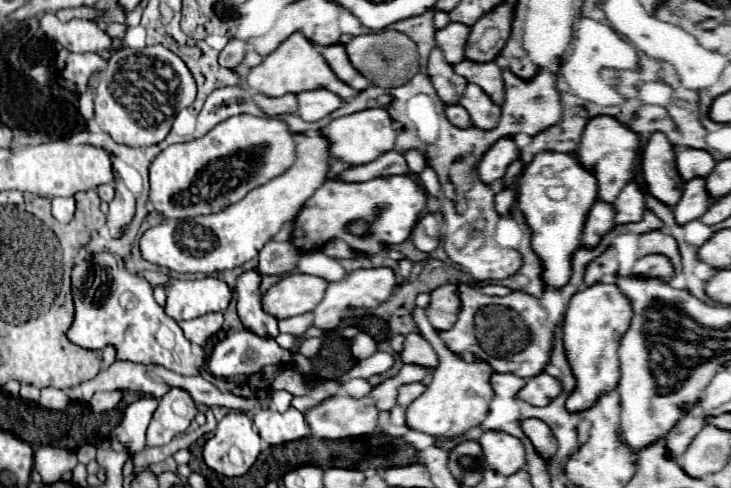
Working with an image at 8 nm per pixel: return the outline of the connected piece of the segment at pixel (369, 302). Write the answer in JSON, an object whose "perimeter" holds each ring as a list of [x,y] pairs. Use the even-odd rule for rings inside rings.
{"perimeter":[[[388,267],[358,269],[358,271],[348,273],[342,281],[328,283],[326,295],[316,307],[316,327],[322,331],[336,329],[348,309],[352,309],[352,307],[378,307],[396,291],[396,287],[398,287],[398,277]]]}

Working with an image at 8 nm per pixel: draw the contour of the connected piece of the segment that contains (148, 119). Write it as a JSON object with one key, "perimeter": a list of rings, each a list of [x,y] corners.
{"perimeter":[[[162,45],[148,47],[148,55],[120,49],[108,59],[94,97],[94,119],[116,143],[128,147],[150,147],[162,143],[174,117],[190,107],[196,97],[196,83],[184,61]]]}

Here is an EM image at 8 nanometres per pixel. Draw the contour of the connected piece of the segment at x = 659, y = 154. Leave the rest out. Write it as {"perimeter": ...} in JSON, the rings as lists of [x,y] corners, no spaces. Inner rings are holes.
{"perimeter":[[[654,133],[642,153],[642,175],[646,189],[660,203],[674,207],[682,195],[682,179],[676,171],[674,147],[664,133]]]}

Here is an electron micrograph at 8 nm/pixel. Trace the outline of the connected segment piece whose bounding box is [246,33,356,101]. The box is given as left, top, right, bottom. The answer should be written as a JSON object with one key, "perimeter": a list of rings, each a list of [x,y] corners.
{"perimeter":[[[294,33],[292,37],[288,37],[260,65],[252,67],[250,73],[246,75],[246,83],[252,91],[268,95],[268,97],[282,97],[286,93],[302,93],[302,91],[312,91],[312,89],[328,89],[330,93],[336,93],[342,101],[352,101],[356,95],[354,89],[338,81],[338,77],[334,75],[330,65],[324,61],[324,57],[318,53],[318,49],[300,33]]]}

